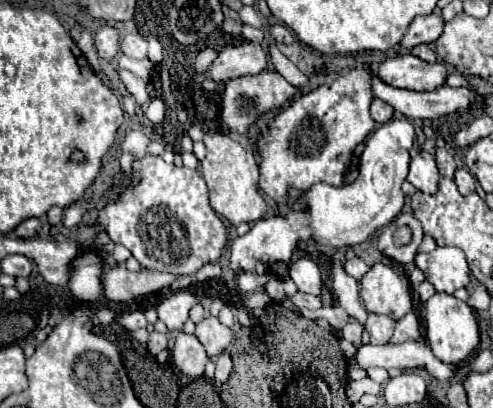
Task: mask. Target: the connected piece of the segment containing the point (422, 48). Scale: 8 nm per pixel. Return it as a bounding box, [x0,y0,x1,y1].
[411,44,437,62]

